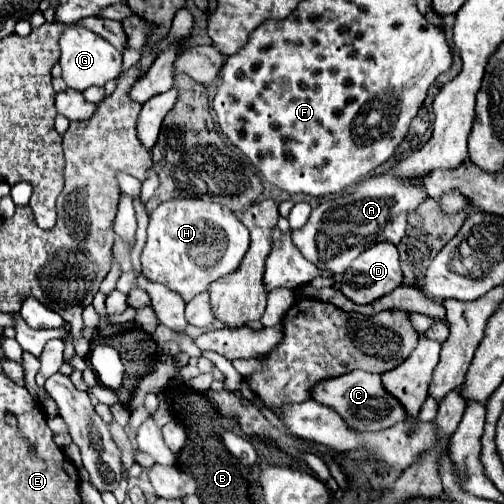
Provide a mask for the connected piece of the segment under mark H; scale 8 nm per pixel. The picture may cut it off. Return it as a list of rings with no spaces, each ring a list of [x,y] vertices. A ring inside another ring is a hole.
[[[177,198],[159,204],[149,216],[141,266],[149,280],[165,284],[189,302],[199,292],[205,292],[213,280],[237,270],[247,248],[249,232],[229,208],[197,198]]]

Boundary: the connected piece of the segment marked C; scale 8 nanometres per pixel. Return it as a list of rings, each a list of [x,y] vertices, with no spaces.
[[[349,372],[331,380],[323,380],[317,382],[311,390],[313,400],[327,404],[331,408],[337,410],[337,414],[347,422],[347,426],[355,428],[355,430],[369,430],[369,432],[377,432],[381,428],[389,428],[395,422],[401,422],[407,418],[407,412],[403,408],[403,404],[399,404],[399,400],[395,400],[395,396],[391,396],[381,382],[379,374],[371,374],[371,372]]]

